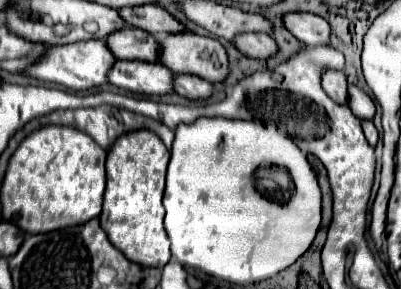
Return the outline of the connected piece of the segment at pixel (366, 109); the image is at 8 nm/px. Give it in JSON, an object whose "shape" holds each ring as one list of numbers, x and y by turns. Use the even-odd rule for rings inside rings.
{"shape":[[349,86,349,108,359,120,373,120,375,102,357,86]]}

